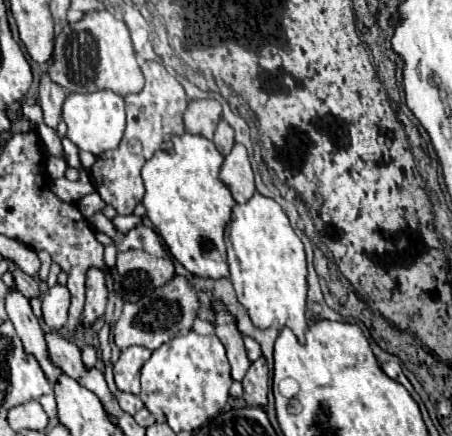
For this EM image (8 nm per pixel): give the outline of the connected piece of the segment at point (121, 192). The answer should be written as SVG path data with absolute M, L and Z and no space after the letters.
M145 61L141 65L145 75L145 87L125 97L125 111L127 111L127 129L123 141L117 149L109 153L101 153L93 165L93 185L101 199L111 205L119 215L131 215L133 209L143 201L145 187L141 179L141 169L145 161L153 157L157 151L173 153L173 137L183 133L183 113L189 105L189 97L181 83L165 69L165 65L155 61Z

